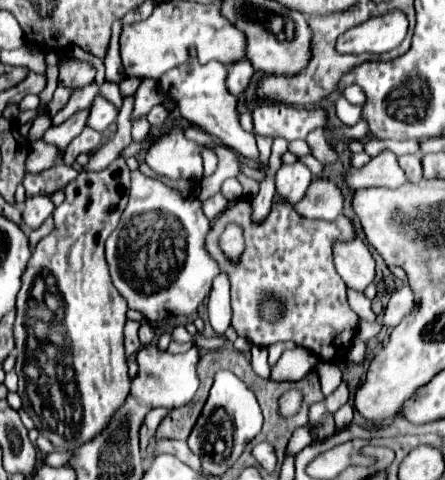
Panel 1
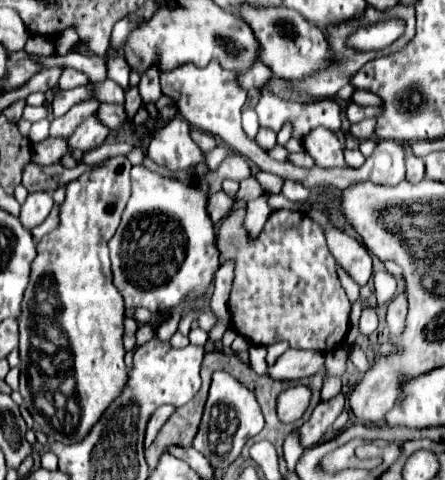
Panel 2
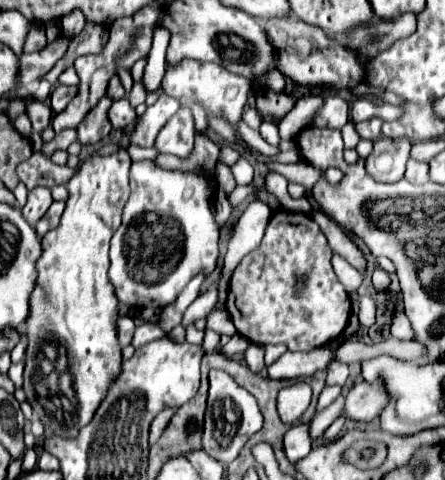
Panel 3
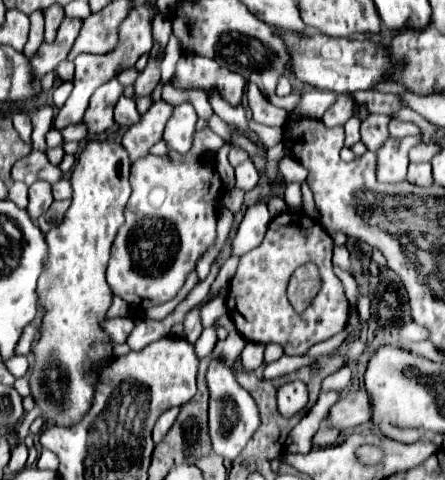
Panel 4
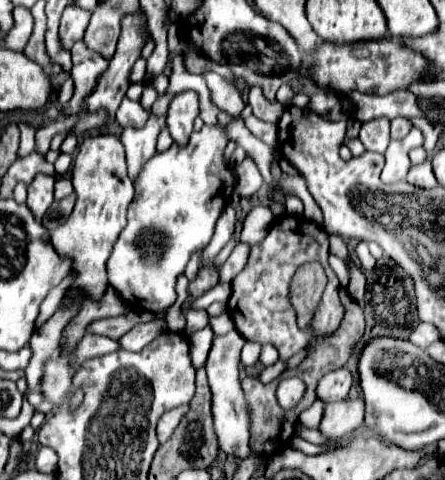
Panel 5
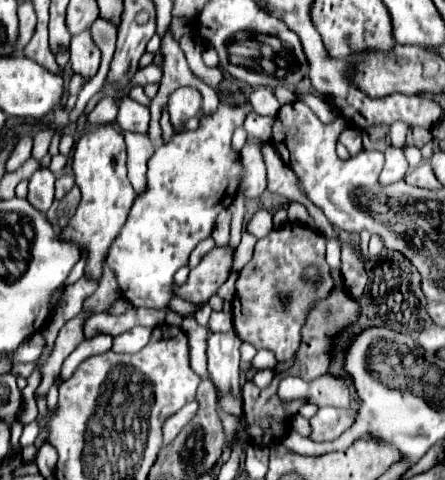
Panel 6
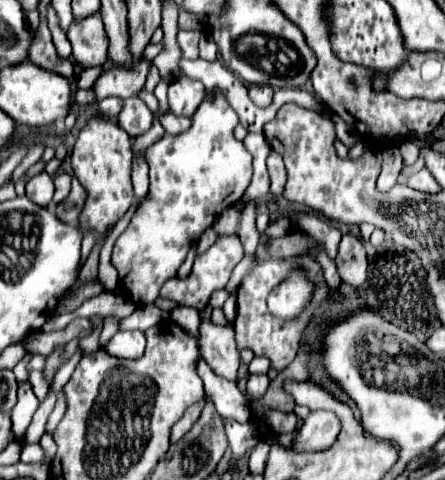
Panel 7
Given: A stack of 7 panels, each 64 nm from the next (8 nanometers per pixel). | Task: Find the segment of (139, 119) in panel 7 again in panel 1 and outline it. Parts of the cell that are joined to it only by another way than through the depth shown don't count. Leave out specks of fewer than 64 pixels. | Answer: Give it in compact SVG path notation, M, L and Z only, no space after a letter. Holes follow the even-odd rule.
M96 96L94 102L88 108L88 128L96 128L96 132L104 132L114 120L116 120L118 110L104 98L104 96Z

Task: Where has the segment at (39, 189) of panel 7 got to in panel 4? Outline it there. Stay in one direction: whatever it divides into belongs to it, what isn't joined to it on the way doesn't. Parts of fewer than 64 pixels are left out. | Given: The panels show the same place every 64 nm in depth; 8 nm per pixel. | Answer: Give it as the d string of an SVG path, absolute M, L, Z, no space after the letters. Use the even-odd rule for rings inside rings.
M36 182L36 184L32 184L28 198L30 198L30 202L28 202L26 212L28 212L28 216L30 216L32 222L36 222L38 216L44 214L50 208L52 200L54 200L48 182Z

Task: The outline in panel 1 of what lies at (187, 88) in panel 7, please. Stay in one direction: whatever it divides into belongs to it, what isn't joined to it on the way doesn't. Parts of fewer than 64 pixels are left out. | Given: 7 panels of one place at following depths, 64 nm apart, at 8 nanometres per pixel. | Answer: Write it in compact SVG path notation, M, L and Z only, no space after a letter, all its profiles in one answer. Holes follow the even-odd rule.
M170 128L146 152L146 164L170 180L202 180L202 156L196 142L184 138L182 128Z

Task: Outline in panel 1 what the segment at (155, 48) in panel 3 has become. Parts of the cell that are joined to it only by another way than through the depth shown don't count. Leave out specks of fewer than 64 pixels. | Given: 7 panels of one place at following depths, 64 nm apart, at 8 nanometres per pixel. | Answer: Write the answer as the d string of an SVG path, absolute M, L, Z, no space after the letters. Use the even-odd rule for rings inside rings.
M142 80L142 84L138 86L136 94L134 94L134 108L132 108L132 116L130 120L138 120L138 118L144 118L148 116L148 112L162 104L164 100L164 94L160 92L158 88L158 82L156 80Z

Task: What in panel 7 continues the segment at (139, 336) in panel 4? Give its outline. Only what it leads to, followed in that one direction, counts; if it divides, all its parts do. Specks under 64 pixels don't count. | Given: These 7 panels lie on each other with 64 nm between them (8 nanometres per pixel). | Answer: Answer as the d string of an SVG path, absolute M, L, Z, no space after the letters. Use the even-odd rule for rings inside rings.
M140 330L116 332L106 346L106 352L118 358L140 358L146 346L146 336Z

